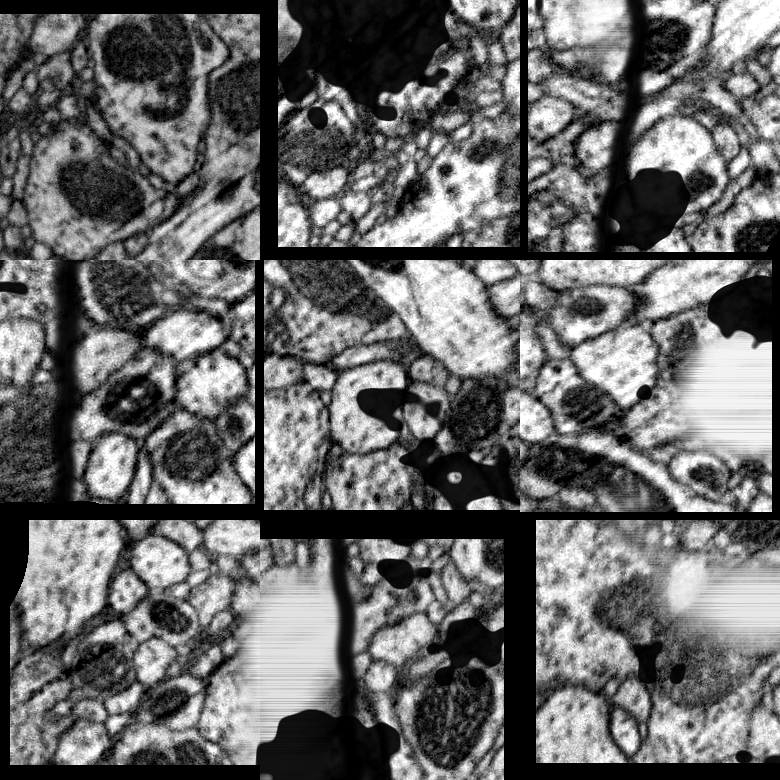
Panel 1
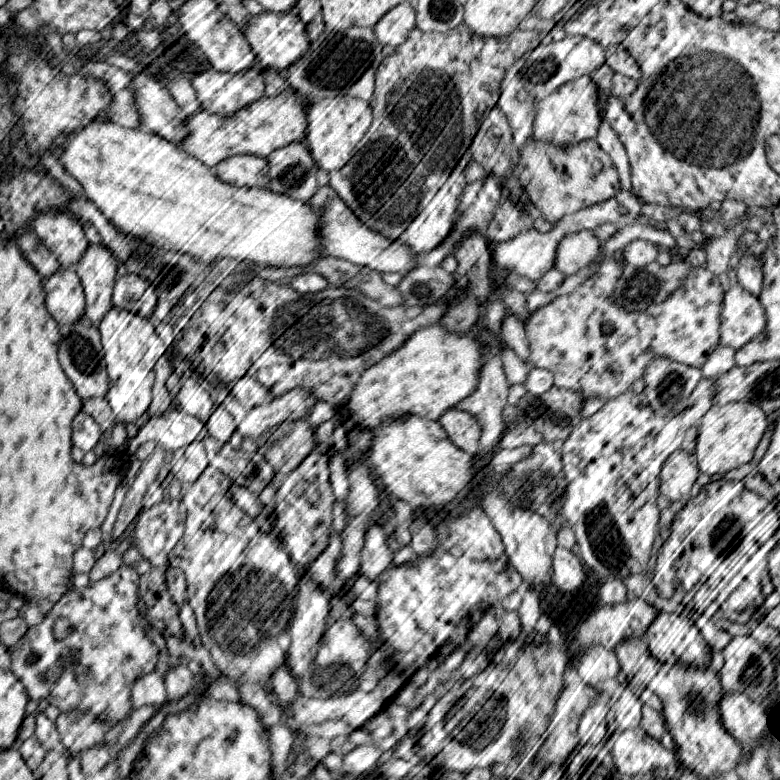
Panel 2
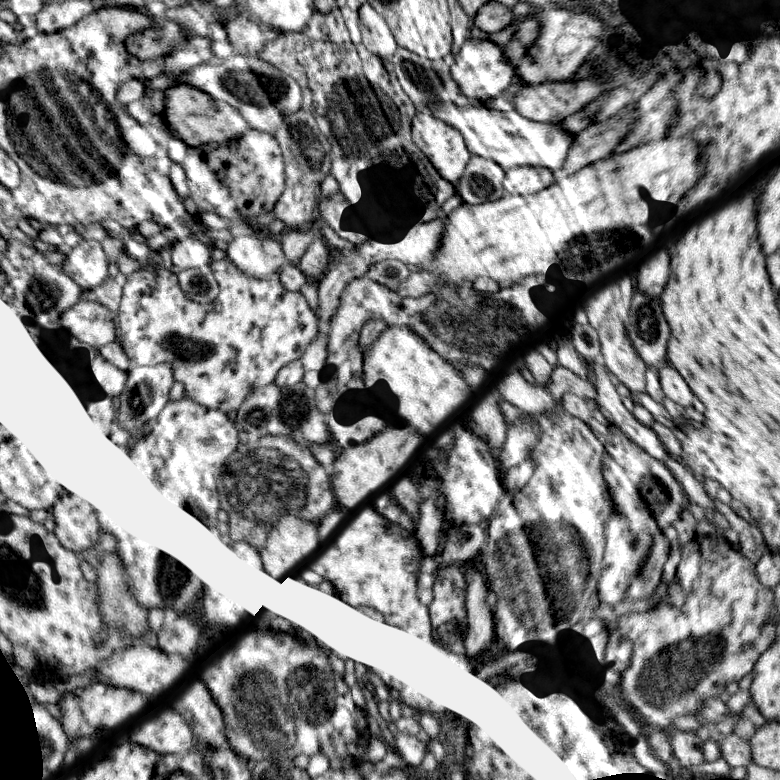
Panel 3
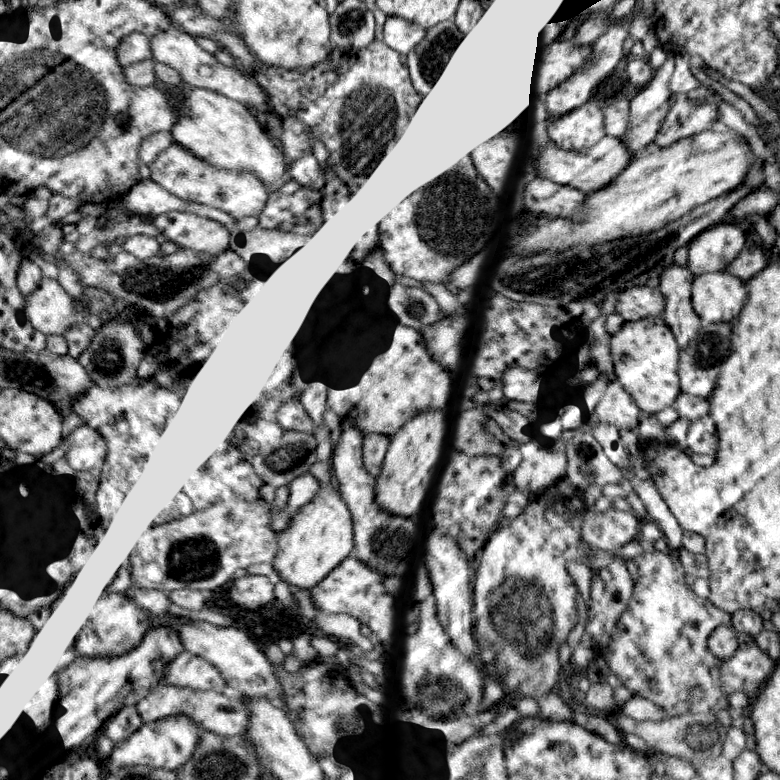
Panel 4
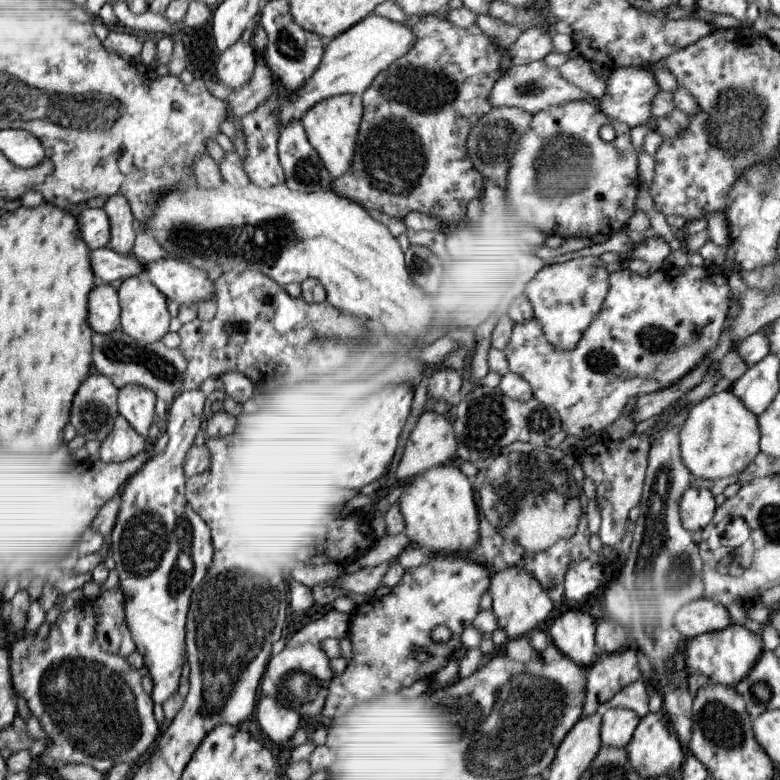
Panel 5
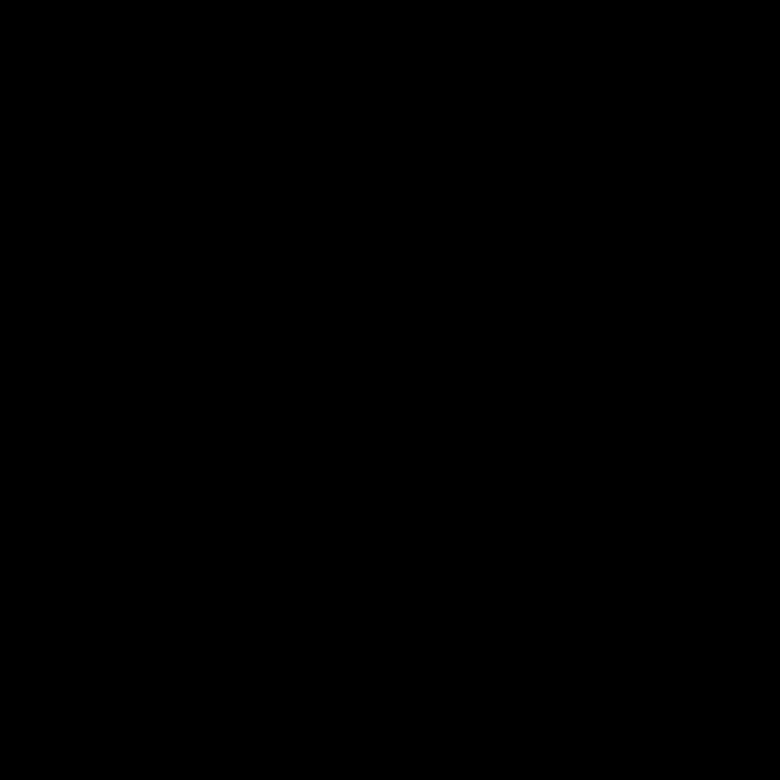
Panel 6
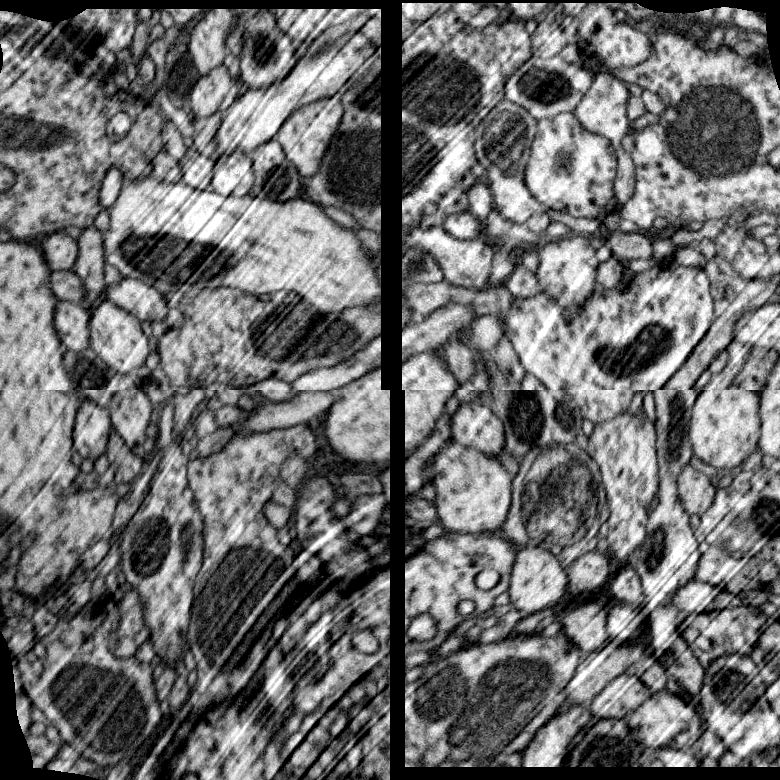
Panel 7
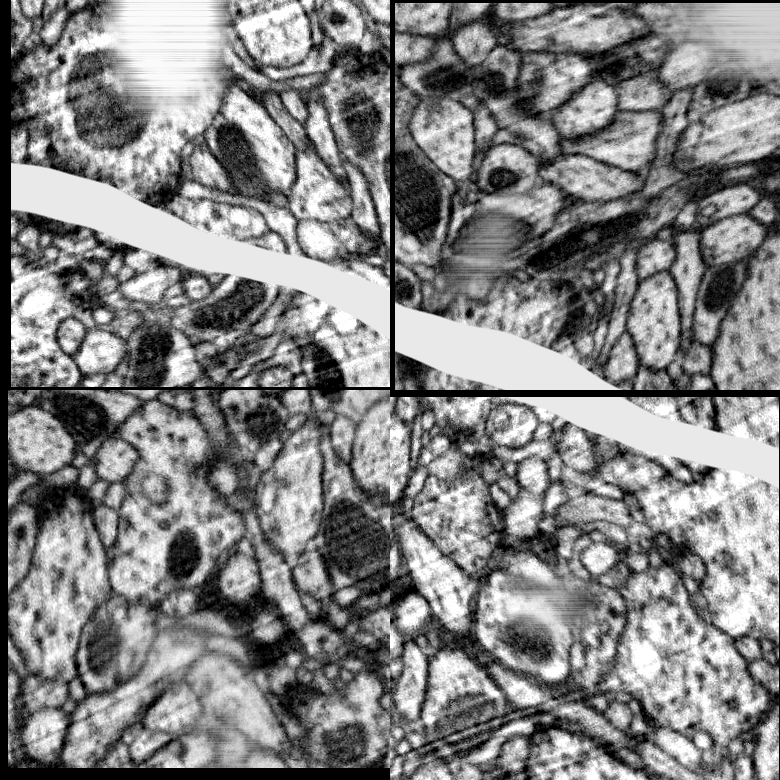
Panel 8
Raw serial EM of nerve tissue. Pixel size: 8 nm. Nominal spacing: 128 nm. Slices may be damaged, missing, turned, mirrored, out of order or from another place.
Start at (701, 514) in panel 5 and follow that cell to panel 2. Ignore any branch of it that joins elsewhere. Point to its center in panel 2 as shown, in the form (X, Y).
(679, 474)

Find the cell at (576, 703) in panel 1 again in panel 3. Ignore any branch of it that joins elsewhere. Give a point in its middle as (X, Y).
(774, 447)

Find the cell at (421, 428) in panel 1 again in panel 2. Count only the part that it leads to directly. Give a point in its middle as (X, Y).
(464, 429)

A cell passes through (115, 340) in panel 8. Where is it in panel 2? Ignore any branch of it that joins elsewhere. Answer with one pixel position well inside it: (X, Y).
(743, 319)

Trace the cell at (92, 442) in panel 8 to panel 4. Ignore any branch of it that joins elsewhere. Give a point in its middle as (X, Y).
(55, 378)

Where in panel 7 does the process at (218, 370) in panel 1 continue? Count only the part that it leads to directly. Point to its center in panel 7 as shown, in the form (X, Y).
(713, 634)

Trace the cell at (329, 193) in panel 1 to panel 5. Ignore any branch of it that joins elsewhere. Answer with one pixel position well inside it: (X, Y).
(278, 722)

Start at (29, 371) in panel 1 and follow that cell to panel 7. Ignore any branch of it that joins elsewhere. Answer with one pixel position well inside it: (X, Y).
(537, 585)

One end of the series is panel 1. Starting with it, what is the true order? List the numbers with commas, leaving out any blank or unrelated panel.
1, 5, 7, 3, 2, 4, 8

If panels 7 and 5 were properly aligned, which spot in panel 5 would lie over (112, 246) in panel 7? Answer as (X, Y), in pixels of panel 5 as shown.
(139, 225)

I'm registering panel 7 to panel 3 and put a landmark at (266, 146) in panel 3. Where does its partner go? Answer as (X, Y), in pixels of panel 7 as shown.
(545, 142)

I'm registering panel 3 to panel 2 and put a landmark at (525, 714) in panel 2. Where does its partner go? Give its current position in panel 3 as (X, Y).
(264, 703)

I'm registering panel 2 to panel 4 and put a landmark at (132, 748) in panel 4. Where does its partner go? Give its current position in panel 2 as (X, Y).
(650, 755)

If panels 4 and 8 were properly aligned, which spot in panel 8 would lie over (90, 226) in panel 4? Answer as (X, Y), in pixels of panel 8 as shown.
(131, 273)

